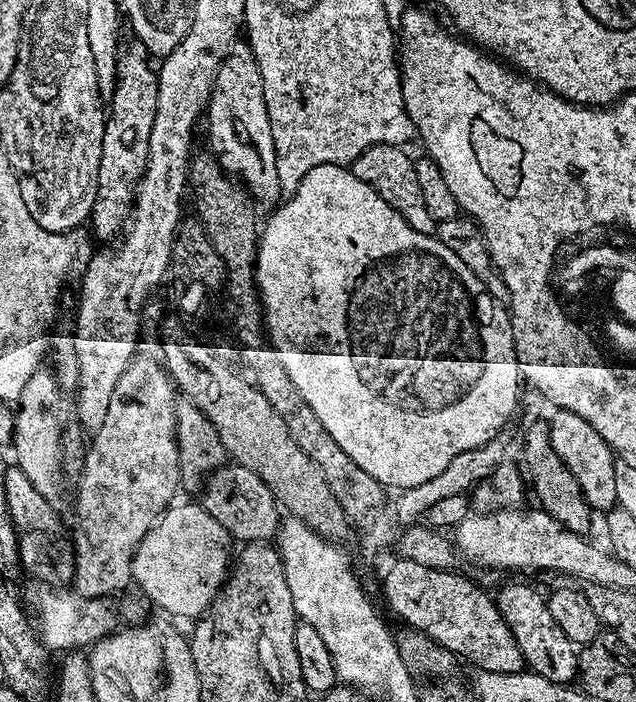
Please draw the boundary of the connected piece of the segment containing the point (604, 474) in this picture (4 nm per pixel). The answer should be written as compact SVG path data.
M565 408L553 411L553 413L548 429L550 442L558 458L562 458L570 474L574 474L574 478L580 483L580 488L591 508L594 510L611 509L616 504L616 486L613 483L616 479L616 464L612 449L604 441L602 434L598 434L598 430L594 430L594 426L586 422L586 418L578 418L578 414Z

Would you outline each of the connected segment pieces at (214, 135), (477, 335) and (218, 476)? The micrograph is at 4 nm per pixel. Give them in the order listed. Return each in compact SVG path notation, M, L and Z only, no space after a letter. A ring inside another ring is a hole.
M240 42L229 52L228 57L220 63L216 81L212 87L212 97L208 99L206 124L208 120L208 144L211 155L224 171L248 189L248 193L257 202L277 205L284 194L278 182L278 164L274 154L274 136L270 134L270 114L266 110L266 94L262 90L262 74L258 70L256 55L247 43Z
M343 164L314 166L314 170L310 170L310 174L306 174L306 178L302 178L302 182L289 196L275 209L277 212L265 224L263 221L256 250L256 287L260 293L268 343L278 354L282 366L286 366L286 374L290 374L290 382L294 382L294 386L298 386L298 394L302 394L302 398L306 398L310 410L314 410L314 414L318 414L318 422L322 422L322 426L326 426L330 438L334 438L334 442L338 442L338 446L342 446L342 450L346 450L346 454L350 454L350 458L354 458L354 462L358 462L358 466L362 466L362 470L366 470L366 474L370 474L370 478L374 478L378 483L384 485L385 489L403 490L419 486L421 482L427 482L429 478L435 478L437 474L442 474L442 470L446 470L446 466L450 466L450 458L490 442L490 438L494 438L504 428L509 427L510 421L508 419L511 418L512 411L516 408L516 399L520 396L520 388L522 389L520 359L516 357L512 318L509 309L488 292L483 282L471 272L468 265L462 262L458 254L450 246L446 246L442 241L437 240L435 235L414 230L414 226L410 226L410 222L402 219L370 185L362 182L362 178L358 178Z
M235 462L225 463L203 481L203 488L205 510L228 531L233 541L268 542L279 533L282 509L270 486L254 470L246 470L246 466Z

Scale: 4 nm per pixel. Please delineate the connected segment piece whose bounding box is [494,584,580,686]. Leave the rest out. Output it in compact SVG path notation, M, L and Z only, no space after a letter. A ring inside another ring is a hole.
M508 584L500 593L495 593L494 599L501 618L521 650L525 665L550 682L571 685L580 670L578 648L570 642L570 638L566 638L566 634L562 634L562 630L558 630L558 622L554 622L550 615L547 599L539 596L528 584Z

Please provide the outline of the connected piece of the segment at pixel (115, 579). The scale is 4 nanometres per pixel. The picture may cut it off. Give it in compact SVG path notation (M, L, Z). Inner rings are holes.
M137 355L114 385L102 426L91 433L92 445L80 468L80 485L76 488L76 529L70 532L75 549L74 591L85 601L112 598L115 592L133 583L133 554L152 525L177 499L176 491L182 488L176 441L176 396L178 389L163 363Z

